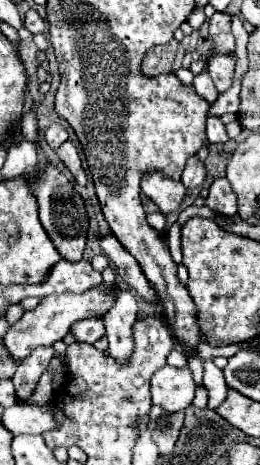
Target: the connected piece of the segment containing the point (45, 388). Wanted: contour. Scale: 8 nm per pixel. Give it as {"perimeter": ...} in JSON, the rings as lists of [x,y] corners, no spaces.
{"perimeter":[[[45,372],[41,378],[39,378],[39,384],[37,388],[33,390],[33,396],[25,402],[25,400],[17,400],[17,402],[23,402],[23,404],[33,404],[33,406],[41,406],[45,402],[49,402],[53,396],[53,386],[51,386],[51,376],[49,372]]]}

